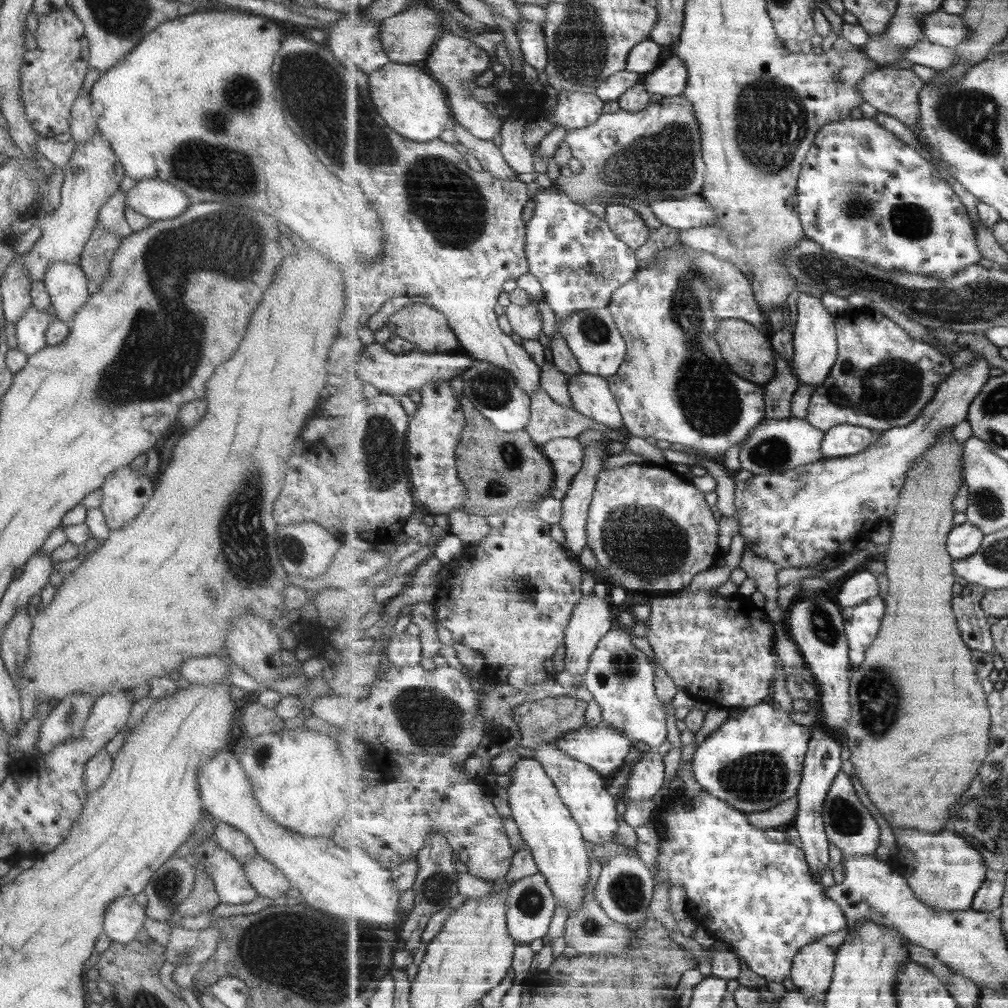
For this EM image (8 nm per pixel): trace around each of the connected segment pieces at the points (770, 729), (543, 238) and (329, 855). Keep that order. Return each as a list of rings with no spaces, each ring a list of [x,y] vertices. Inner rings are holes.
[[[771,699],[757,706],[741,707],[739,712],[737,718],[728,717],[699,745],[691,762],[694,777],[700,790],[727,801],[743,813],[765,812],[797,796],[814,728],[793,722],[788,712],[773,708]]]
[[[554,185],[545,188],[539,187],[535,196],[531,198],[535,199],[535,209],[533,217],[527,222],[526,251],[530,262],[530,273],[541,282],[545,300],[555,313],[557,321],[554,337],[551,340],[552,360],[568,378],[569,376],[578,376],[584,372],[578,358],[561,334],[560,322],[578,310],[608,307],[613,299],[614,292],[635,278],[641,267],[636,250],[619,238],[618,233],[610,227],[607,220],[601,220],[587,207],[577,204],[571,200],[570,196],[560,192]]]
[[[225,746],[196,770],[199,806],[216,822],[242,832],[258,854],[276,866],[289,879],[291,890],[299,892],[299,901],[343,920],[360,920],[382,929],[397,930],[406,914],[399,908],[398,889],[392,883],[392,869],[385,868],[363,849],[337,848],[329,837],[308,837],[283,828],[264,815],[252,793],[251,783],[235,757]]]

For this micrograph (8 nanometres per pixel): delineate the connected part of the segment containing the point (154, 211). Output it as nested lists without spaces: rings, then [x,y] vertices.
[[[155,177],[137,180],[126,192],[125,202],[151,221],[173,218],[190,205],[183,192]]]

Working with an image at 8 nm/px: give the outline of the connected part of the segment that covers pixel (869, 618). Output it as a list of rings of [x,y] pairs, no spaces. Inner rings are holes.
[[[877,596],[860,606],[842,608],[842,612],[850,640],[850,661],[855,670],[866,659],[868,648],[879,636],[886,615],[886,601]]]

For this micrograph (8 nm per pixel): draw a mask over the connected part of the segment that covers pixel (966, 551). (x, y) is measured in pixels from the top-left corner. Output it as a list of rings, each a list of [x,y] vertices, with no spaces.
[[[970,523],[954,527],[949,536],[948,551],[955,561],[967,559],[980,550],[985,536],[983,530]]]

